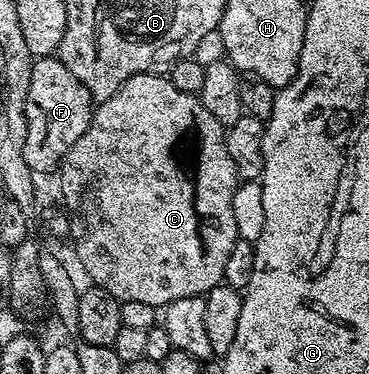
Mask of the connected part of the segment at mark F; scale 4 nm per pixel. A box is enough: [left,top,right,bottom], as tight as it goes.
[22,56,96,175]

